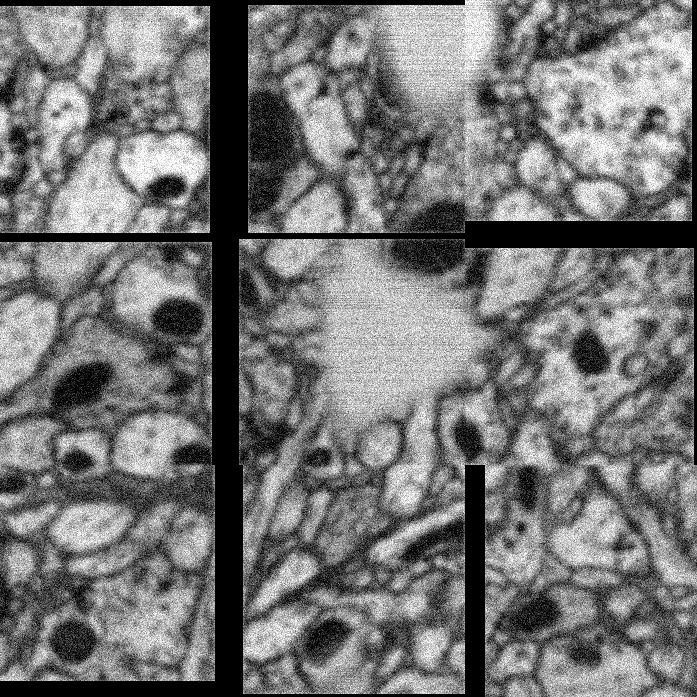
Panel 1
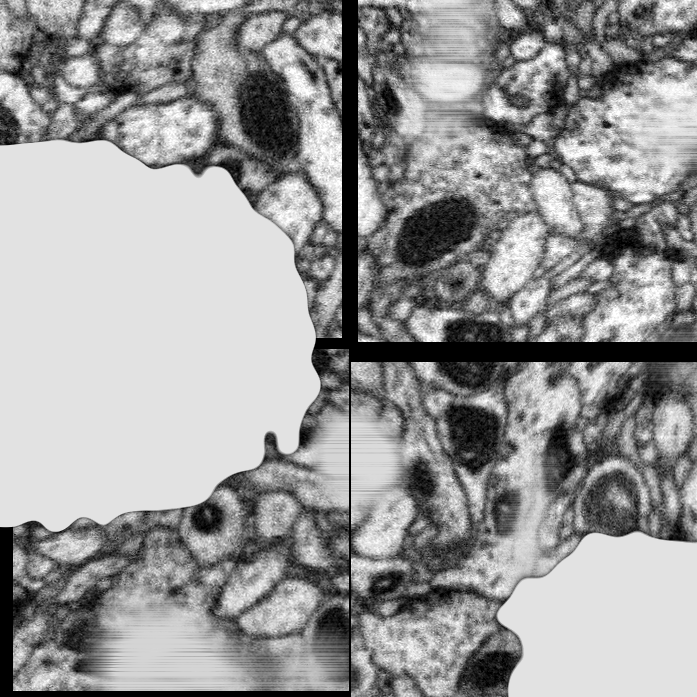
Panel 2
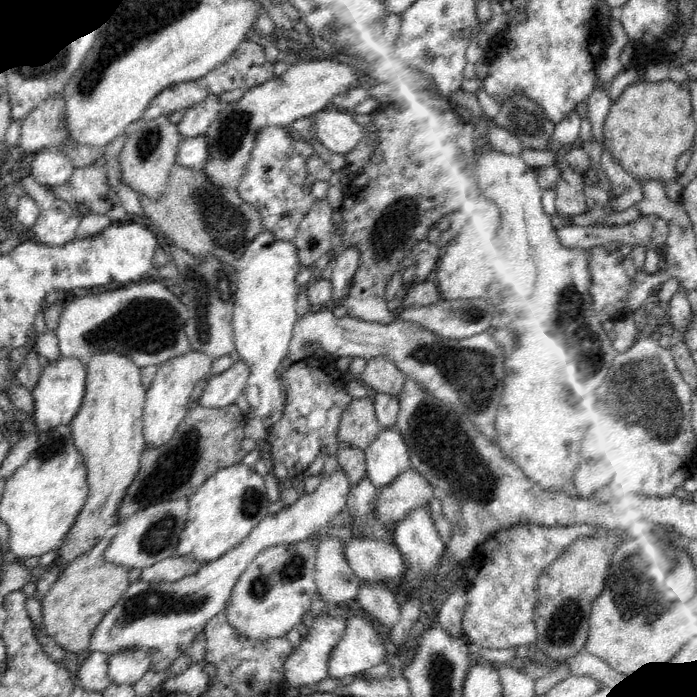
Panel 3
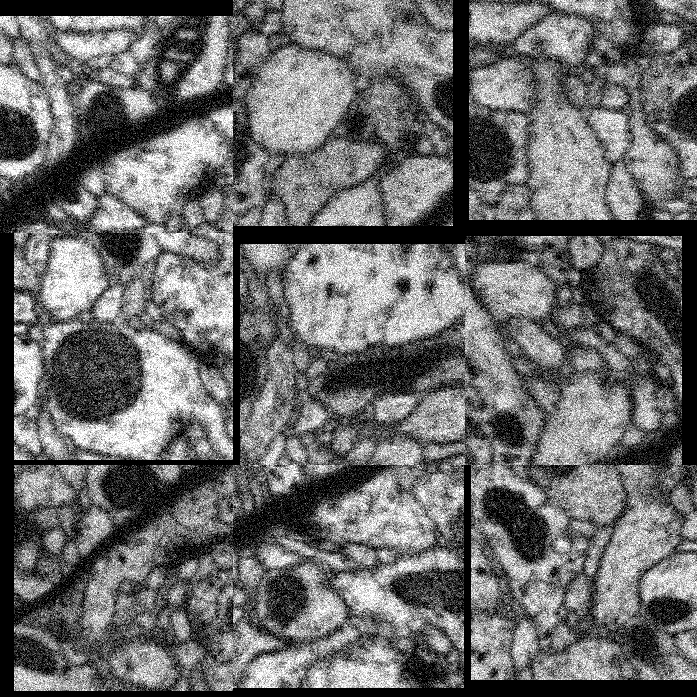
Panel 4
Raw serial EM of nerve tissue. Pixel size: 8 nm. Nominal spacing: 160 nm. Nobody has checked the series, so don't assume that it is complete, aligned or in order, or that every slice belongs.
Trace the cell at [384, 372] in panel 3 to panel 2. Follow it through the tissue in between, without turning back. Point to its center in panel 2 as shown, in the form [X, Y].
[361, 371]

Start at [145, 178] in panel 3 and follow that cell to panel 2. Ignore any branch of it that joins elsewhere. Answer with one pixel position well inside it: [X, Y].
[258, 30]

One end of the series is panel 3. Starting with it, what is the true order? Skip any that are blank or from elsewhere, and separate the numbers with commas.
3, 2, 1, 4

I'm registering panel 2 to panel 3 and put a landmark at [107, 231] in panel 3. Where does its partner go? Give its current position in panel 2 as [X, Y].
[157, 111]

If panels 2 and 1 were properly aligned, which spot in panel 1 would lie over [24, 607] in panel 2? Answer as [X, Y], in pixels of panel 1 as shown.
[12, 611]

